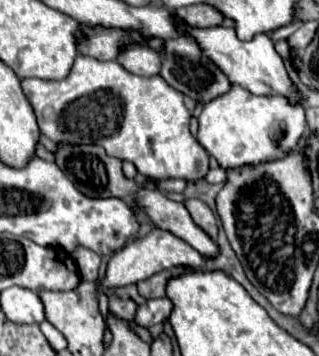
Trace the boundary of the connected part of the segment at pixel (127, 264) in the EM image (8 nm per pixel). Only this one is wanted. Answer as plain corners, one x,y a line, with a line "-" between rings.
153,228
145,238
137,238
133,242
129,242
127,246
123,246
119,252
115,252
107,264
107,274
103,284
105,286
127,286
127,284
137,284
149,276
153,276
155,272
173,268
173,266
193,266
199,264
199,268
203,268
205,258
195,252
195,248
191,248
185,240
177,238
175,234
161,230
161,228

